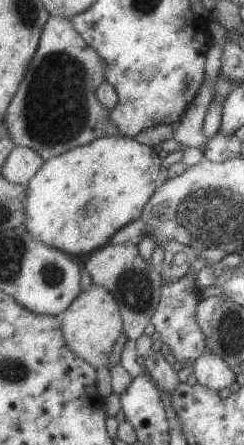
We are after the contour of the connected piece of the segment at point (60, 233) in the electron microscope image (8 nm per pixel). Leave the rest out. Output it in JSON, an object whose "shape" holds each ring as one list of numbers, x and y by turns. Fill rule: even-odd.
{"shape":[[105,136,89,142,87,145,73,148,61,155,52,157,41,166,41,169,31,178,27,185,26,201,25,201,25,219,23,225,27,228,29,235,35,237,38,242,60,249,69,255,89,255,89,253,102,248,110,243,110,239,114,233,117,233,122,227,125,227,131,221,135,221,142,212,143,206,150,200,150,197,158,188,162,173,162,159,159,158,159,149,154,149,151,146,139,143,130,136]]}

